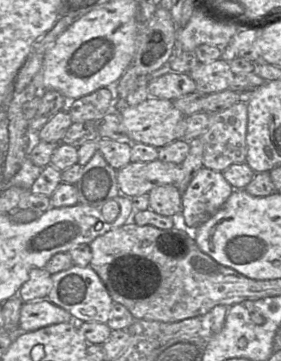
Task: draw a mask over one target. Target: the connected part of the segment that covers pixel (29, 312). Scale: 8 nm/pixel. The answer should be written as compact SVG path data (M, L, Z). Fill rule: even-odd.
M48 299L23 303L20 312L20 332L35 331L53 324L74 321L65 309Z

